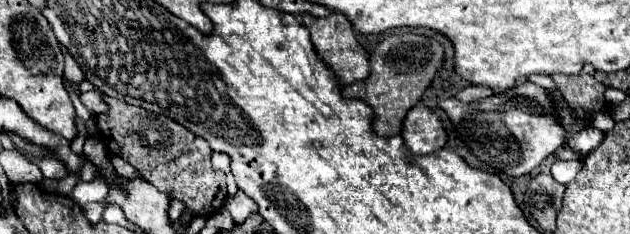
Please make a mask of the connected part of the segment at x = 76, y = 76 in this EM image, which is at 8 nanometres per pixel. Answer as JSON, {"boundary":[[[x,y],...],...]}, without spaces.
{"boundary":[[[65,52],[65,80],[73,84],[73,90],[75,90],[77,94],[79,94],[79,84],[81,84],[83,78],[85,78],[85,76],[83,76],[79,64],[71,58],[69,52]]]}

